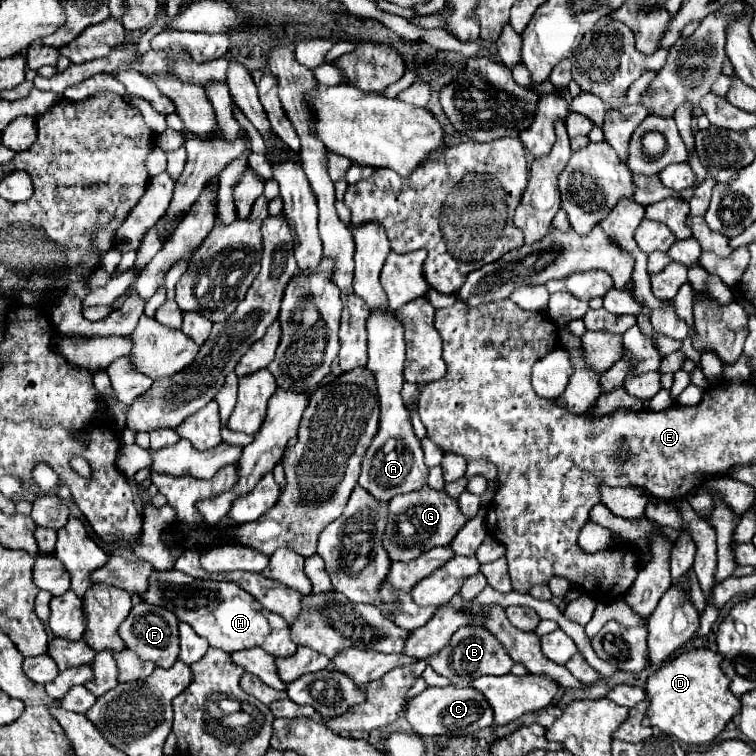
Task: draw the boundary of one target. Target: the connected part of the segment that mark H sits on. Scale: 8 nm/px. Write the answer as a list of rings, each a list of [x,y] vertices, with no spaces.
[[[175,569],[153,571],[149,575],[147,589],[143,593],[137,593],[137,597],[149,605],[163,605],[173,615],[177,615],[179,621],[191,625],[199,637],[209,641],[211,647],[223,649],[227,653],[257,645],[273,657],[289,657],[297,649],[297,645],[289,637],[289,623],[281,615],[265,609],[237,583],[213,579],[203,581]]]

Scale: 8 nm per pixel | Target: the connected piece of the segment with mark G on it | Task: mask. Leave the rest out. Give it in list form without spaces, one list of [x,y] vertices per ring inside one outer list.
[[[431,487],[393,497],[389,501],[389,529],[385,529],[385,549],[393,561],[411,561],[433,547],[445,547],[457,535],[457,531],[469,521],[457,505],[457,499],[449,497],[445,491],[435,491]]]

